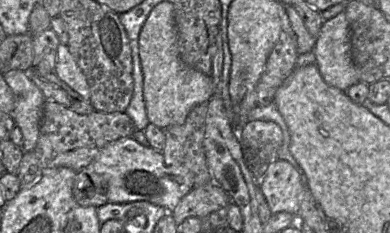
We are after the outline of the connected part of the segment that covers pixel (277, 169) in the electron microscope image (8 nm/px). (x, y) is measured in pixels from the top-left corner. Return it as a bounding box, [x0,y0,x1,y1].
[257,160,303,215]

